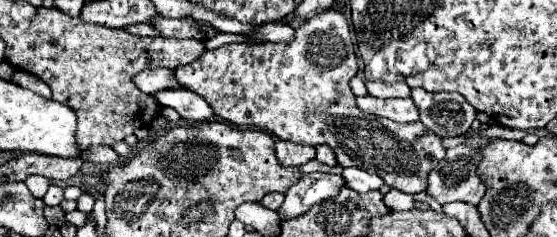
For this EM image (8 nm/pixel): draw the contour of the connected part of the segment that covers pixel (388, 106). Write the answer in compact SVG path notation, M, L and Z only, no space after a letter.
M357 97L357 107L365 113L387 117L397 123L415 123L419 121L419 109L411 99L377 99L377 97Z

